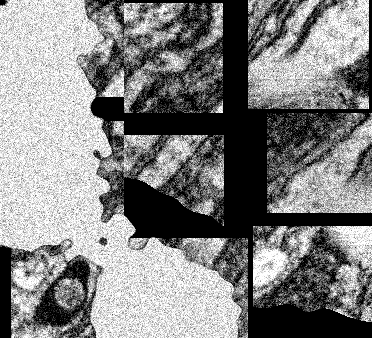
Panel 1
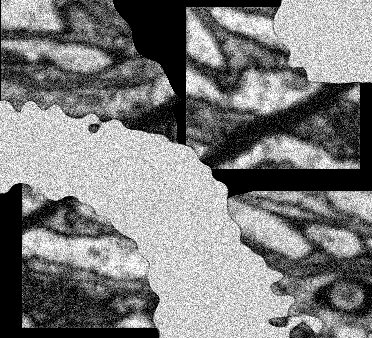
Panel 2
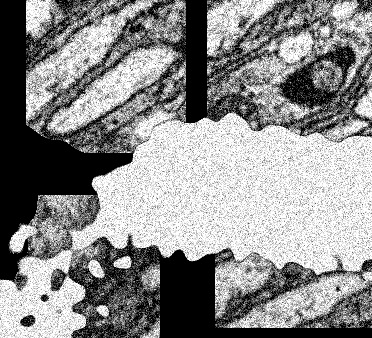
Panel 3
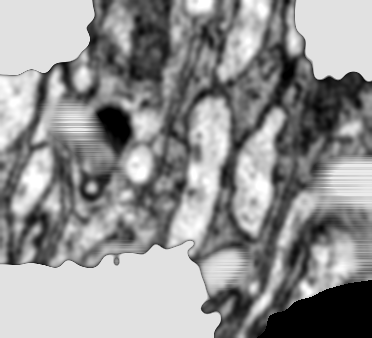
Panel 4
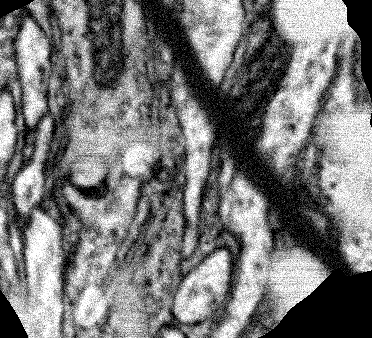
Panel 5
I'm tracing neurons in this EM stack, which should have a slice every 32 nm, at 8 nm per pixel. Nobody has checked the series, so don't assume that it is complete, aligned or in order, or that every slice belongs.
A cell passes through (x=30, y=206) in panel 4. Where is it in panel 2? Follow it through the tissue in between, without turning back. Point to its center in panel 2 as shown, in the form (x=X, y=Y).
(x=342, y=243)

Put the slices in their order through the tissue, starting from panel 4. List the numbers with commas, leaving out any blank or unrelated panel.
4, 3, 1, 2, 5

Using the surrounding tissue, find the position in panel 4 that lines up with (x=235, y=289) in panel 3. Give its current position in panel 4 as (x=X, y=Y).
(x=244, y=188)

